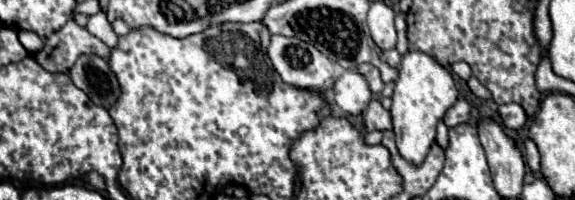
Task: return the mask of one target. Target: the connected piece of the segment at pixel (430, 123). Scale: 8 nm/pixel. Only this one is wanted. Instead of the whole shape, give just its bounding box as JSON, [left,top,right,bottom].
[390,51,458,165]

